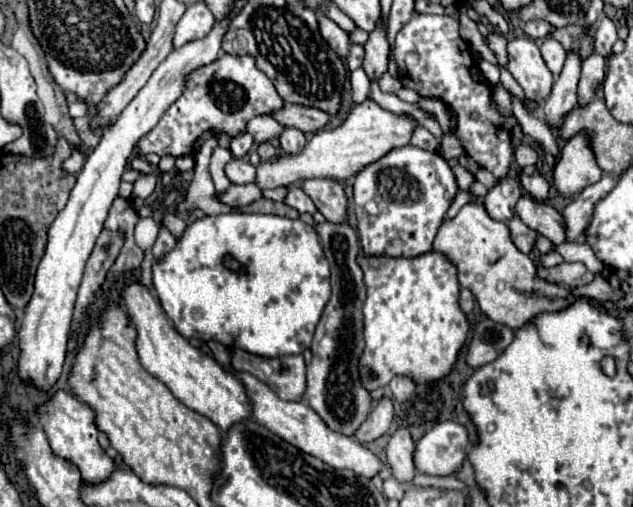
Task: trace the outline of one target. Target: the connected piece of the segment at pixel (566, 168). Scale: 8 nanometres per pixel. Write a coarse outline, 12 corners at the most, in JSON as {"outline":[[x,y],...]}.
{"outline":[[590,137],[560,151],[554,187],[572,197],[600,177]]}

